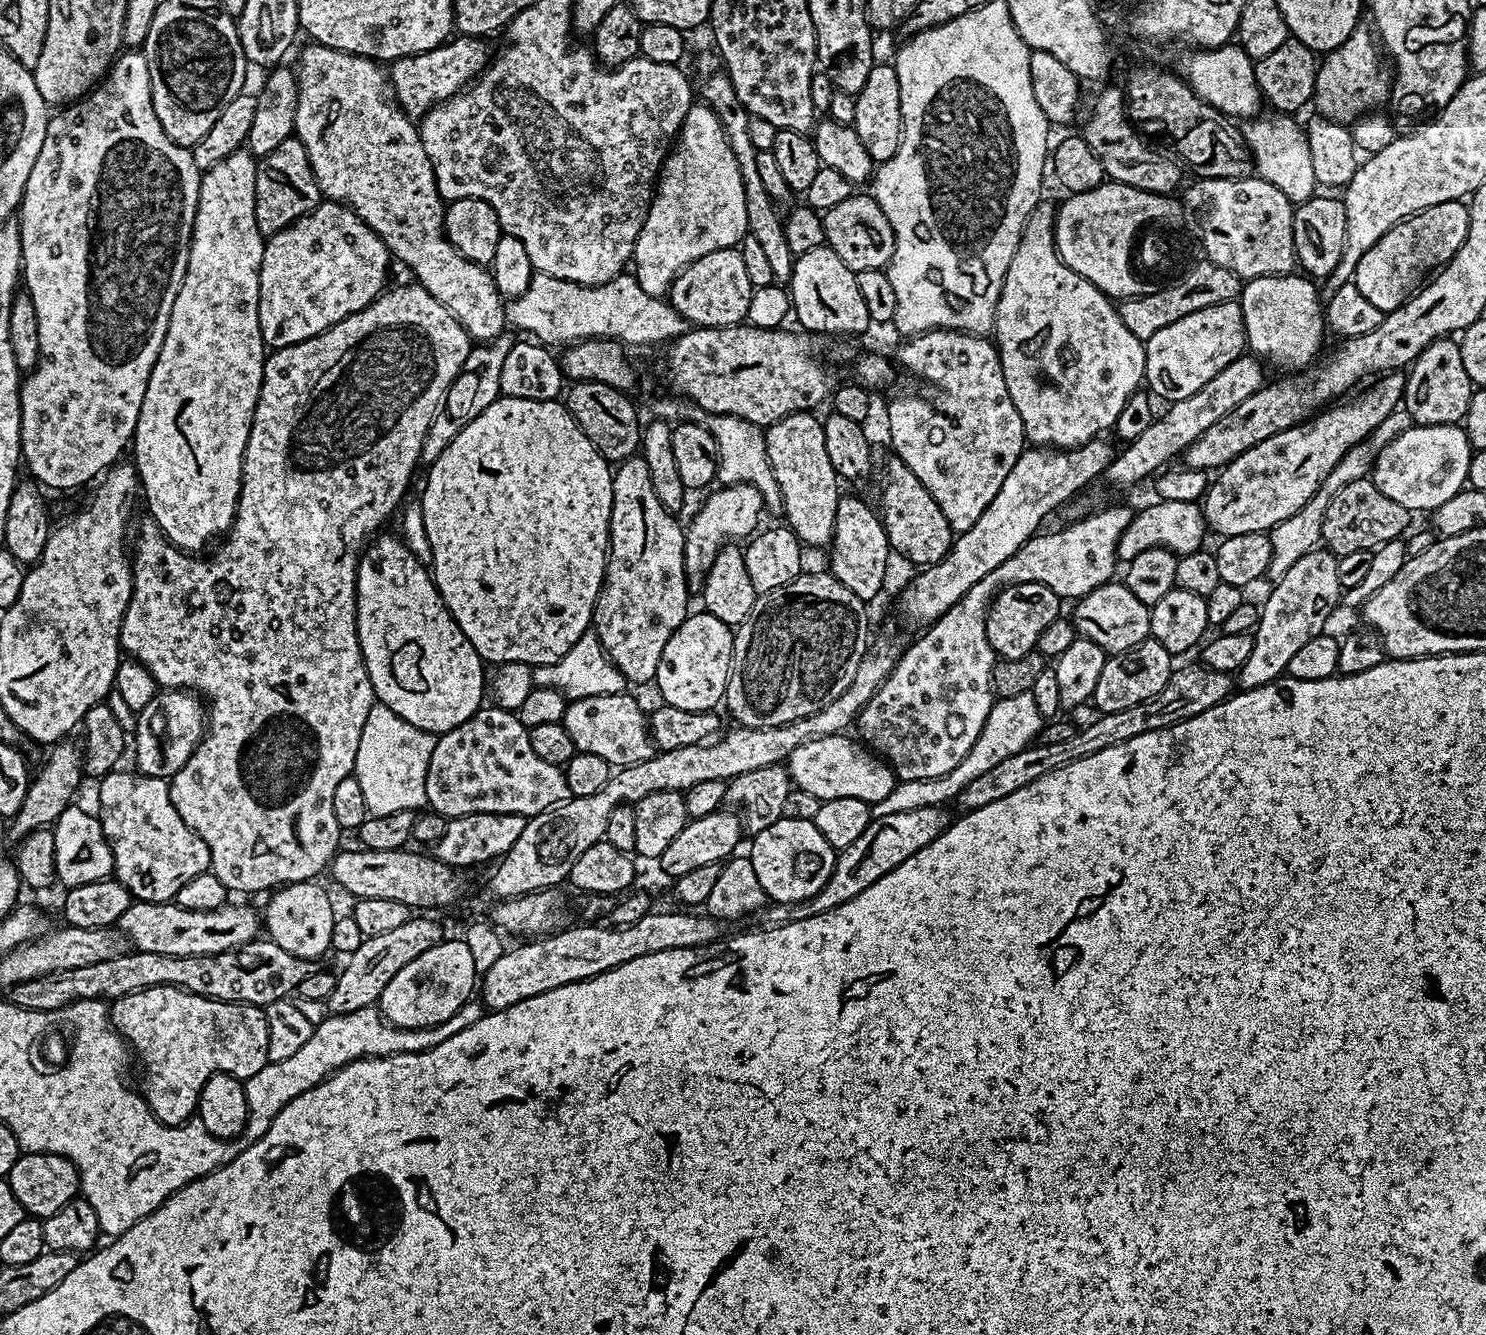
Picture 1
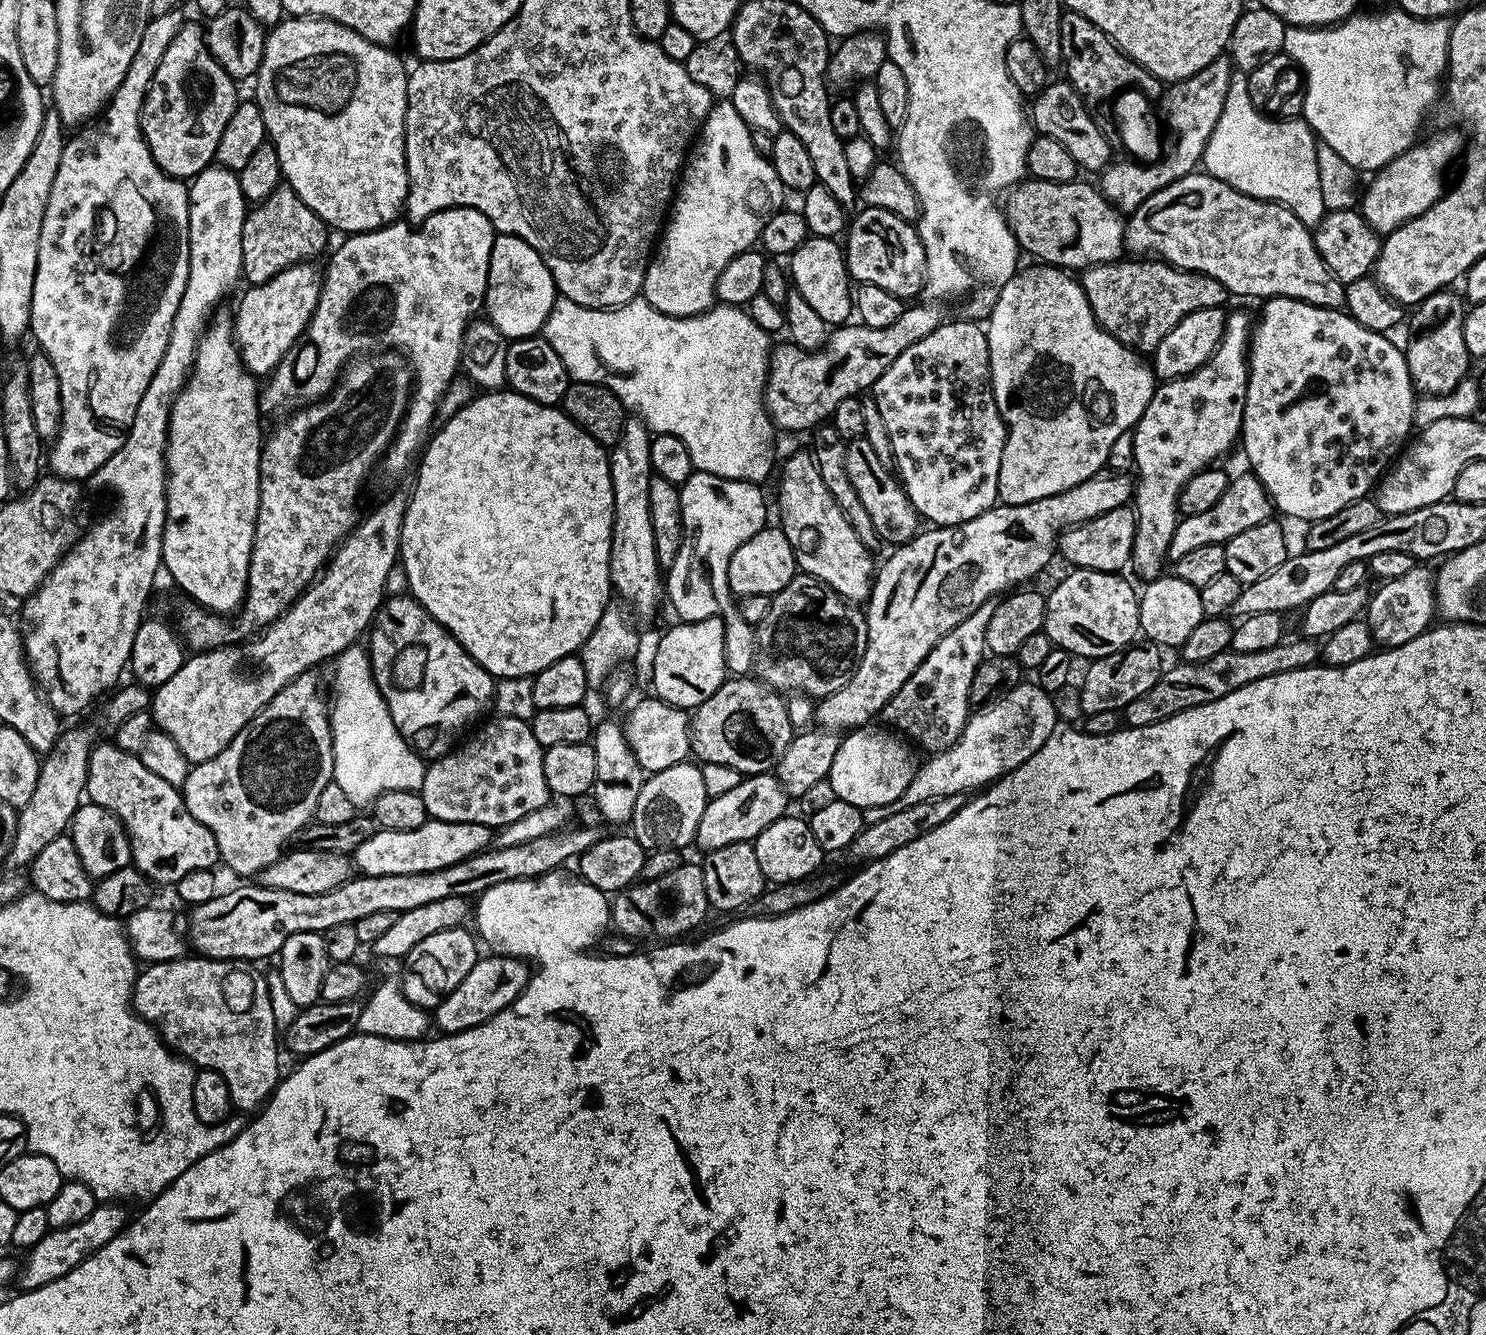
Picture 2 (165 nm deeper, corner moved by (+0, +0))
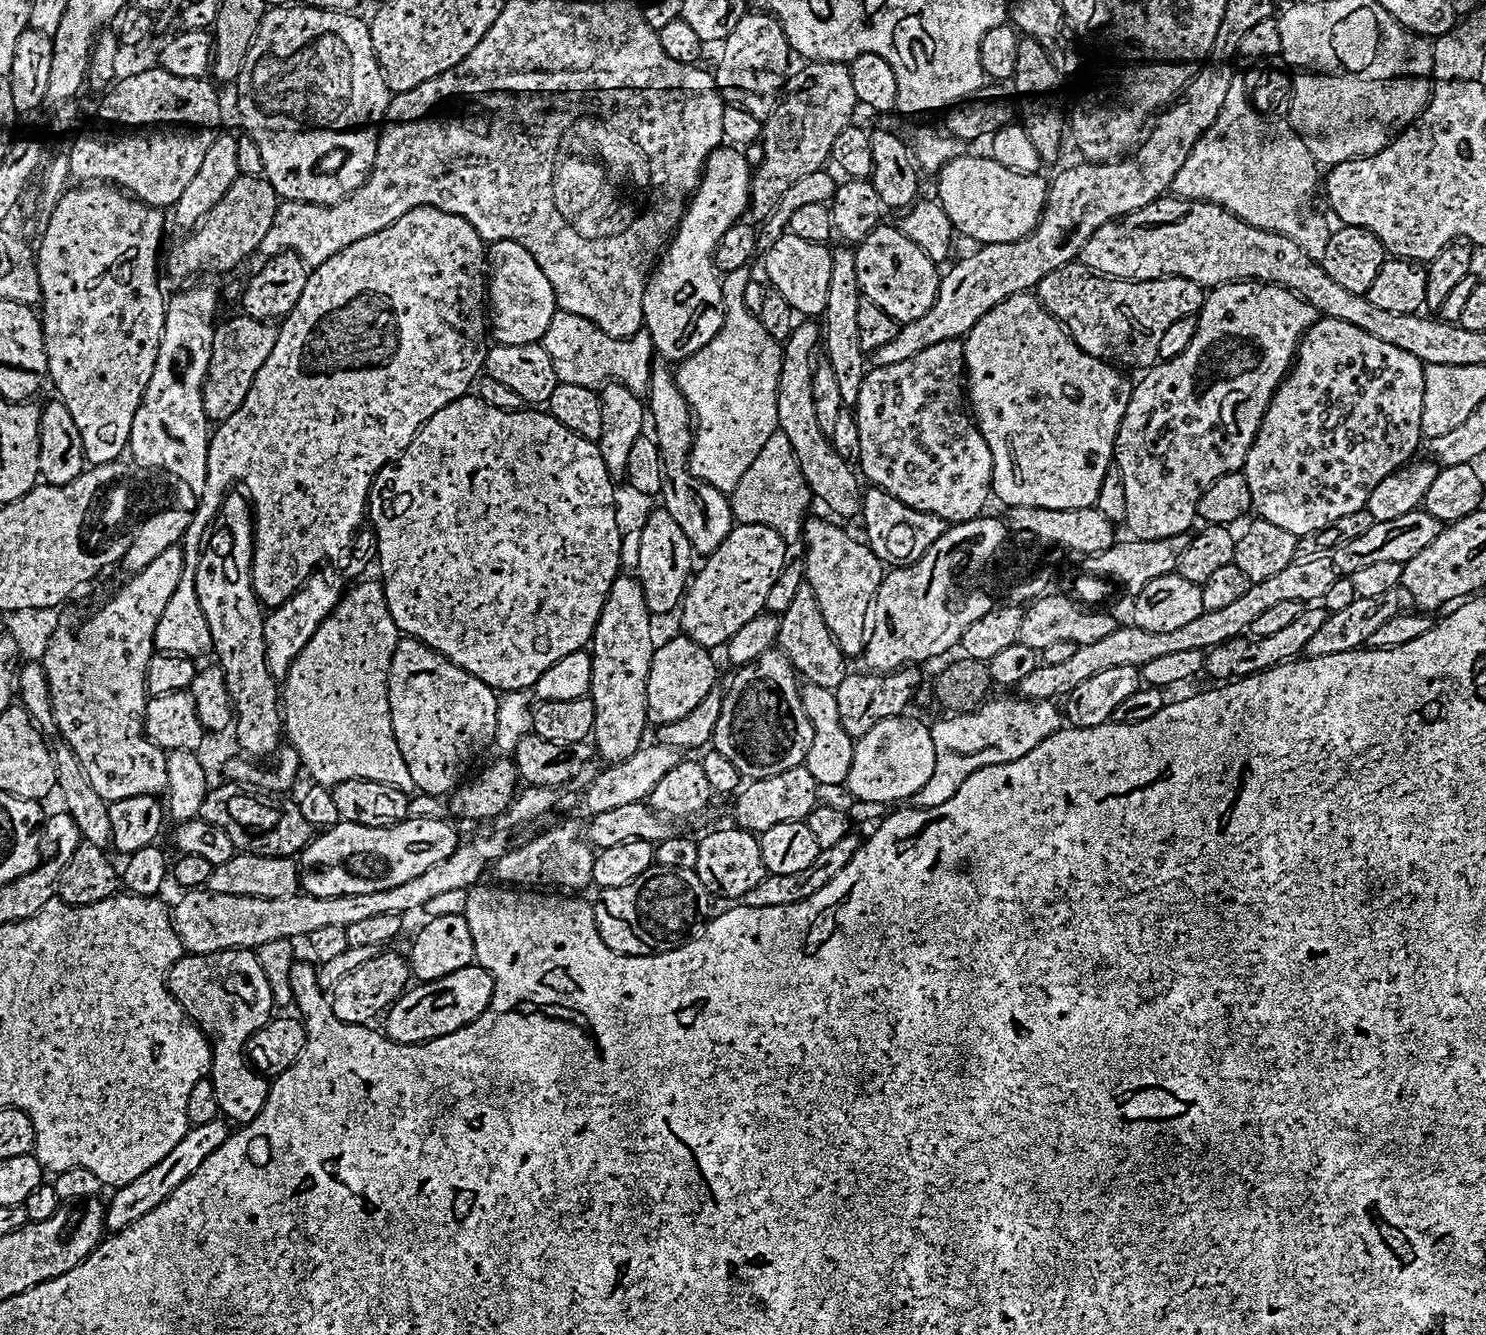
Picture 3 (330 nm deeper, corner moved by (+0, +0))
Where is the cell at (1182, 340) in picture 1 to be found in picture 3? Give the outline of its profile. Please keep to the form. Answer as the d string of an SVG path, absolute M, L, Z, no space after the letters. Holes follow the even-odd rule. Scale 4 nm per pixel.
M1242 280L1230 284L1219 285L1216 292L1207 297L1204 301L1202 311L1197 315L1196 328L1184 348L1181 356L1176 356L1173 360L1165 359L1157 363L1155 367L1147 373L1148 376L1139 385L1135 385L1132 400L1128 403L1127 423L1132 423L1132 433L1128 440L1132 443L1132 457L1128 460L1128 469L1123 469L1122 494L1126 498L1126 514L1123 523L1128 524L1128 528L1133 537L1138 540L1153 540L1154 538L1170 538L1171 536L1185 535L1192 523L1197 523L1198 509L1202 494L1209 488L1215 480L1222 478L1228 472L1239 472L1244 467L1244 459L1247 458L1253 442L1256 440L1256 432L1260 429L1260 423L1264 420L1264 415L1268 410L1268 404L1276 395L1277 388L1283 384L1285 377L1290 371L1292 361L1295 361L1302 337L1312 324L1318 319L1318 313L1307 300L1297 296L1288 288L1282 288L1279 284L1262 284L1258 280Z

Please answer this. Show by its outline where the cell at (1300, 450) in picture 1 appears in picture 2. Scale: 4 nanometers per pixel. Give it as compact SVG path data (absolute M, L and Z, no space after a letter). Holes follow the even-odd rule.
M1255 474L1240 476L1229 483L1226 494L1210 510L1202 510L1202 514L1184 516L1176 524L1174 538L1170 538L1169 561L1183 558L1189 552L1193 552L1201 546L1211 544L1227 544L1230 538L1242 534L1242 530L1250 530L1250 526L1258 526L1262 522L1273 519L1274 505L1269 499L1268 491L1264 488L1262 481Z

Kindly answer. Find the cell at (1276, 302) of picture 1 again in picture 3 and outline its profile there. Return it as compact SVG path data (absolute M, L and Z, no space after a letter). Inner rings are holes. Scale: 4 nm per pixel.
M1324 316L1317 319L1315 324L1312 324L1304 334L1298 353L1296 355L1294 365L1291 367L1288 375L1285 377L1283 384L1276 390L1276 395L1273 396L1272 401L1268 404L1268 410L1264 415L1264 420L1260 423L1260 429L1256 432L1256 440L1252 444L1252 448L1248 452L1247 458L1244 459L1244 467L1242 469L1246 479L1250 482L1250 490L1252 494L1252 507L1258 513L1259 519L1269 520L1274 522L1274 526L1282 526L1282 530L1290 530L1290 534L1294 534L1298 538L1304 538L1311 532L1320 532L1323 528L1339 525L1342 518L1346 518L1350 514L1355 512L1363 512L1368 507L1368 499L1370 494L1374 490L1374 486L1378 486L1378 482L1382 482L1390 475L1391 472L1395 472L1397 468L1403 468L1405 464L1409 463L1413 459L1412 456L1416 452L1416 447L1419 446L1420 440L1422 441L1422 433L1424 430L1424 369L1425 365L1421 364L1418 358L1414 358L1414 354L1408 354L1406 350L1400 350L1398 346L1394 346L1390 342L1382 342L1382 338L1374 338L1374 334L1370 334L1366 330L1362 330L1358 326L1354 326L1350 322L1342 322L1338 318L1333 316Z

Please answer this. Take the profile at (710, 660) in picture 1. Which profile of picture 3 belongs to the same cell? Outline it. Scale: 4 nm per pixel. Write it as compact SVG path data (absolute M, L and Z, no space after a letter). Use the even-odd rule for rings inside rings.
M679 634L673 640L668 640L657 647L652 656L652 665L648 675L648 706L653 717L657 716L660 724L669 724L678 718L686 718L690 710L697 706L710 695L717 687L716 664L712 661L713 653L694 640L688 639L687 635Z

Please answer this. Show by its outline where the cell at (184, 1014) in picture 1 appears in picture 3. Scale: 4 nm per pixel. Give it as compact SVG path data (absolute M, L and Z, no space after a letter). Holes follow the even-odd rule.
M227 948L224 952L211 952L201 956L185 954L168 971L168 992L180 1003L189 1020L204 1033L210 1041L210 1079L216 1095L216 1107L221 1117L237 1120L237 1125L248 1124L262 1110L268 1097L269 1081L248 1063L246 1045L254 1033L273 1019L274 1001L270 982L258 962L255 951L246 948Z

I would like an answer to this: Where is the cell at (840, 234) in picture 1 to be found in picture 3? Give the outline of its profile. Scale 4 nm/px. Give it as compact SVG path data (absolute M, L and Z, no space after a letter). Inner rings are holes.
M882 222L855 248L854 267L863 299L882 306L886 314L901 322L922 318L934 306L940 293L941 269L899 227L891 228L888 222Z

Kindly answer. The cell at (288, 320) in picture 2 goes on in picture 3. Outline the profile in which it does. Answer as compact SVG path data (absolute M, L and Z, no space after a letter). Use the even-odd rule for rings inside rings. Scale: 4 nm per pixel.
M243 314L230 317L224 325L216 328L210 366L204 379L204 415L209 421L212 419L212 422L219 422L230 418L230 414L242 406L254 382L254 374L262 370L262 362L266 362L266 358L270 358L270 350L274 350L277 331L275 323L255 320Z

